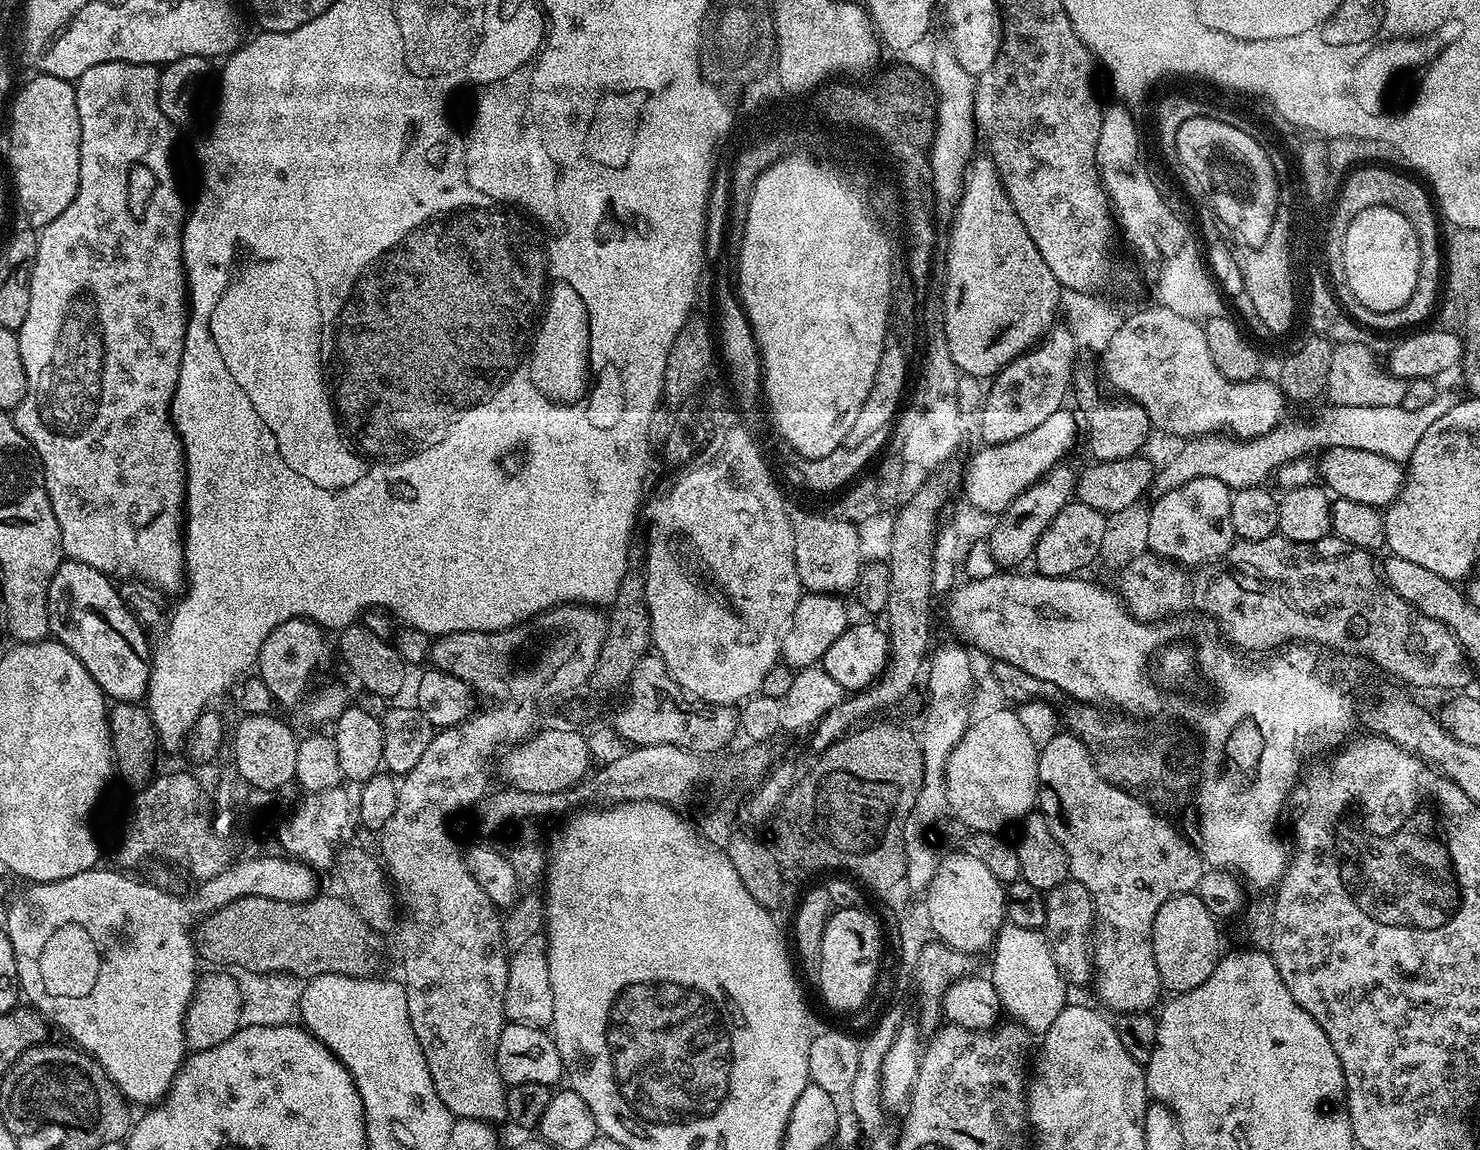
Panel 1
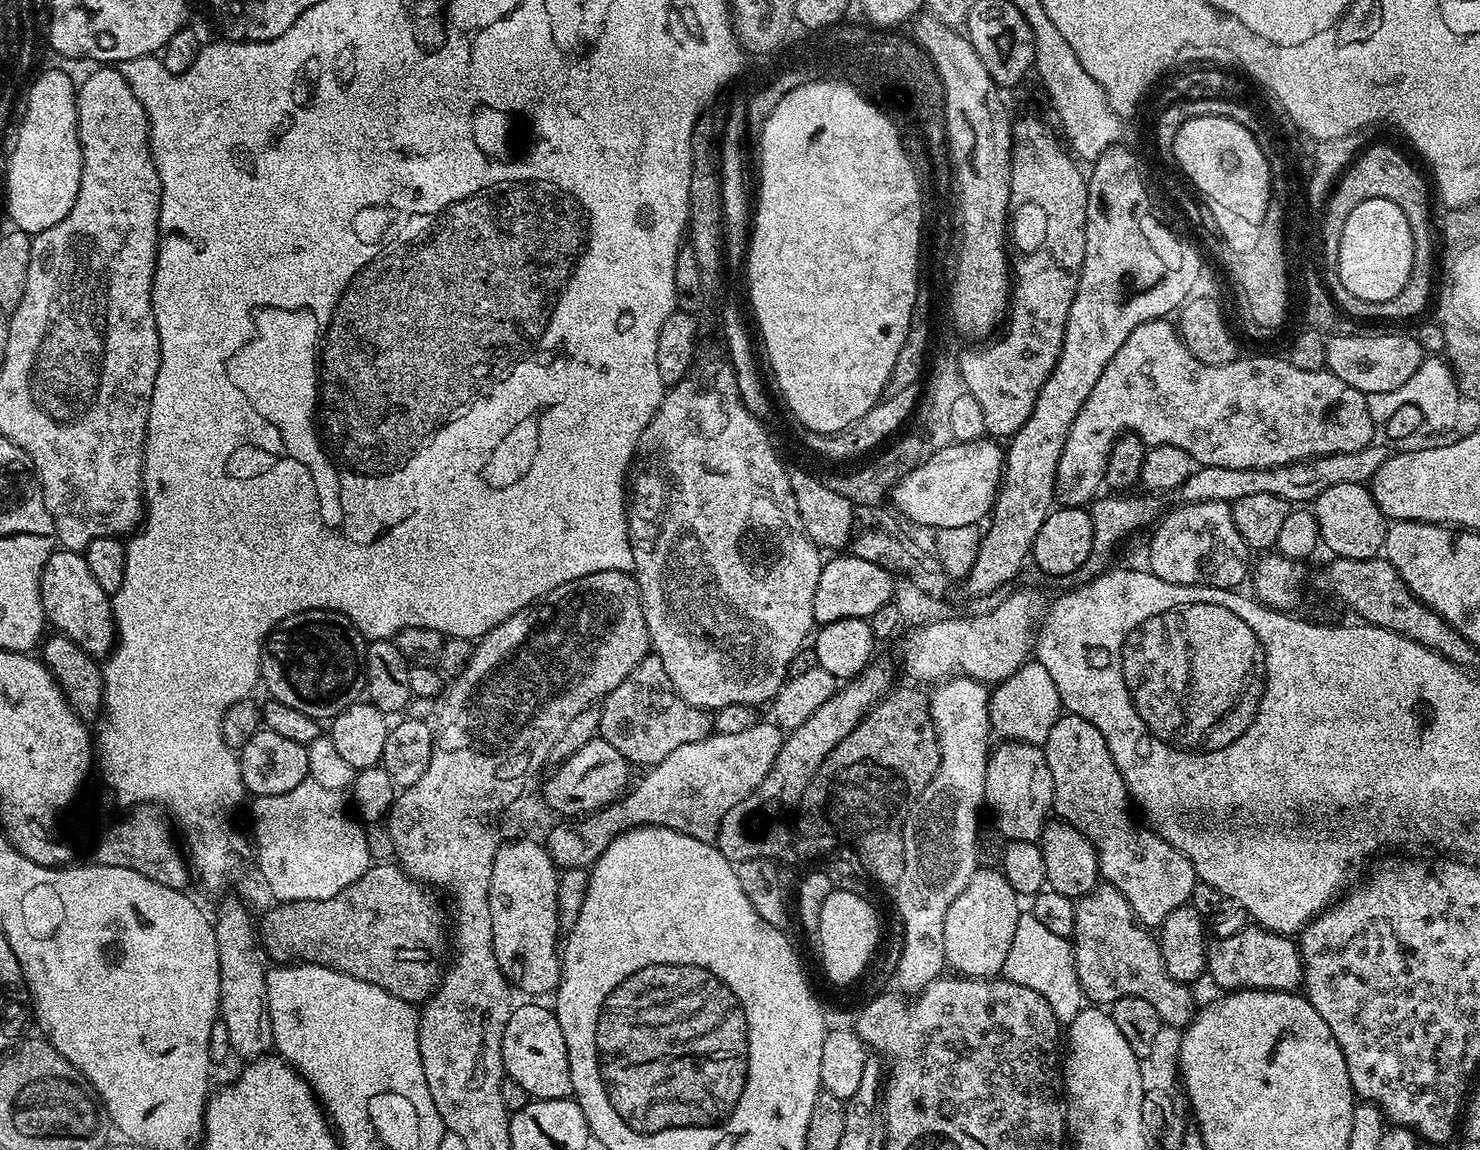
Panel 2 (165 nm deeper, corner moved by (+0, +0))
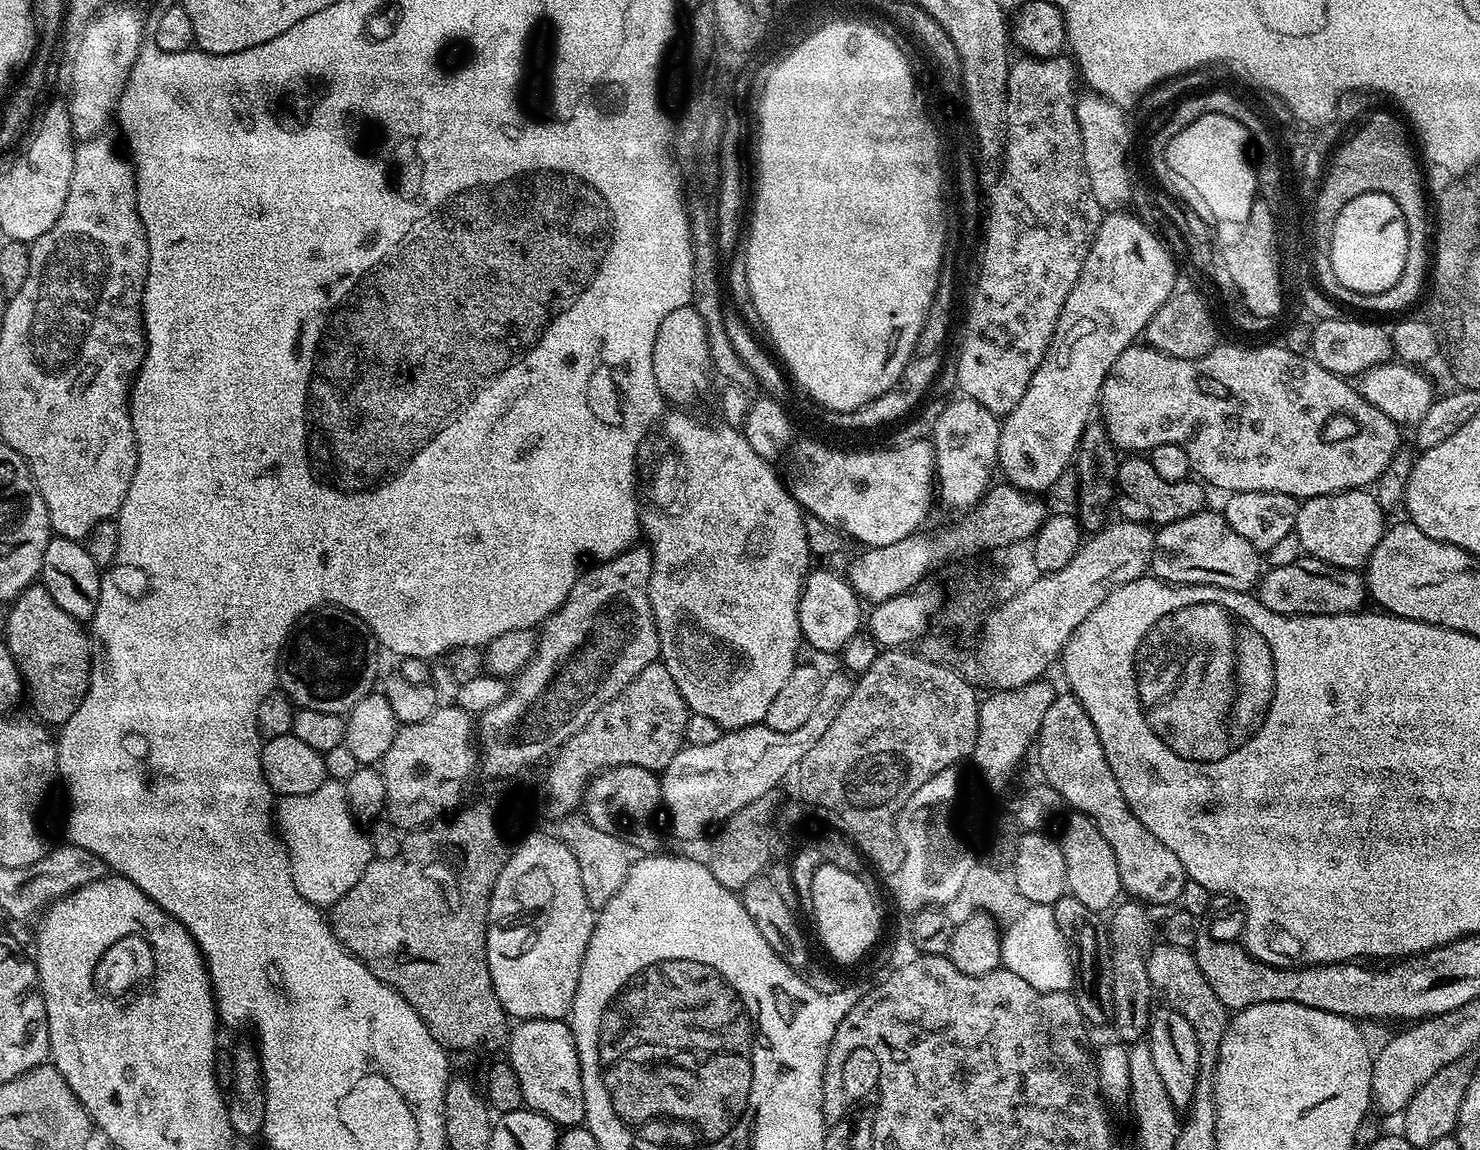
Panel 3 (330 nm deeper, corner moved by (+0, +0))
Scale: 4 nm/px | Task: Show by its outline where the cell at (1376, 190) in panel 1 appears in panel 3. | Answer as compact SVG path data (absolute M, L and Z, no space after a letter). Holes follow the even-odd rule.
M1376 116L1372 124L1353 131L1351 135L1336 148L1327 165L1327 172L1321 182L1321 189L1326 195L1320 196L1320 201L1334 200L1334 212L1340 212L1338 206L1346 206L1346 202L1358 198L1358 194L1385 190L1385 194L1392 196L1398 211L1403 214L1404 230L1408 233L1408 249L1402 278L1398 278L1398 282L1394 282L1388 292L1380 292L1377 296L1361 296L1359 292L1355 292L1350 306L1359 313L1369 307L1404 314L1416 299L1425 295L1426 290L1420 286L1420 277L1427 277L1429 273L1429 268L1424 264L1424 208L1421 207L1417 181L1422 172L1416 167L1413 145L1400 135L1400 129L1388 116Z

